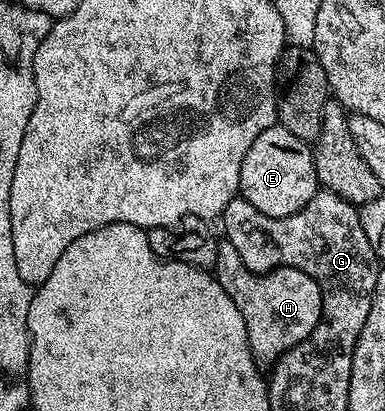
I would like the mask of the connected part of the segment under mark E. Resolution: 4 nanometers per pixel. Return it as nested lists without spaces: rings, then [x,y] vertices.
[[[272,126],[266,128],[249,146],[249,154],[241,162],[241,174],[239,175],[239,190],[242,199],[249,201],[254,208],[261,210],[261,214],[272,216],[273,218],[285,218],[297,210],[301,210],[313,198],[317,190],[315,179],[315,157],[310,143],[297,134],[289,134],[282,126]]]

